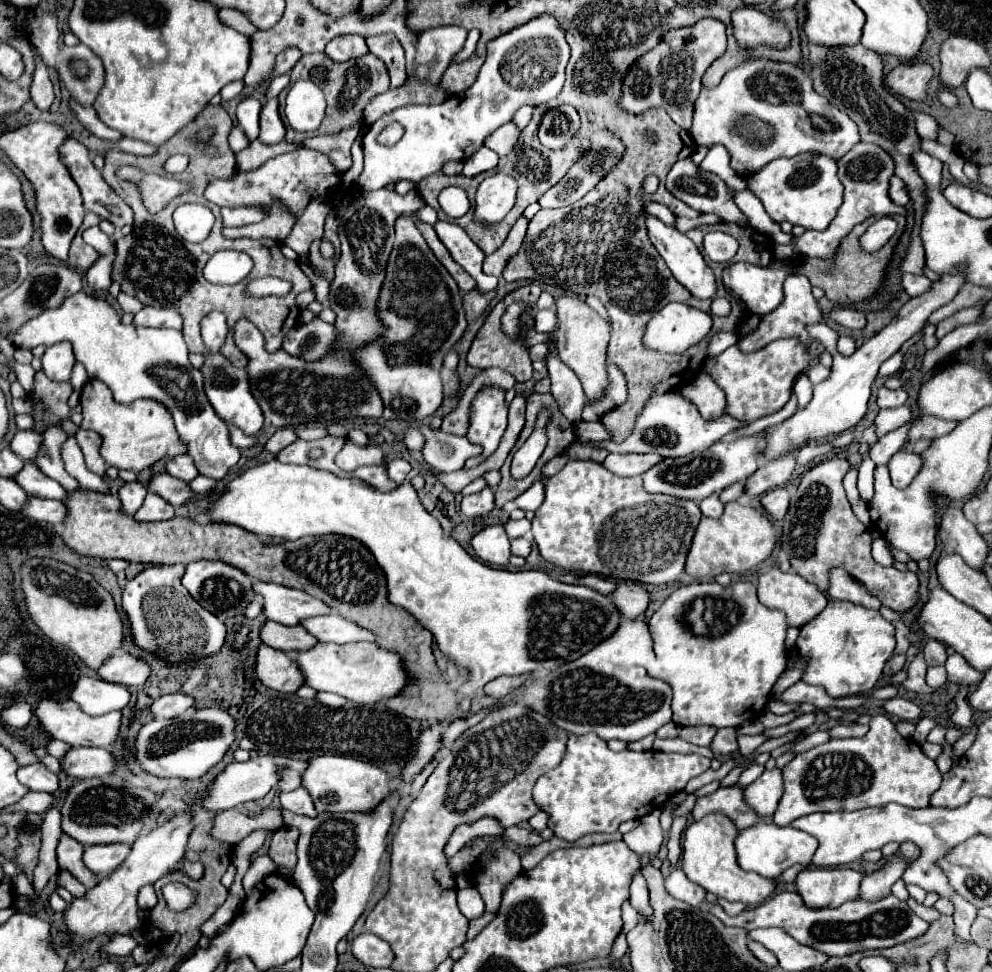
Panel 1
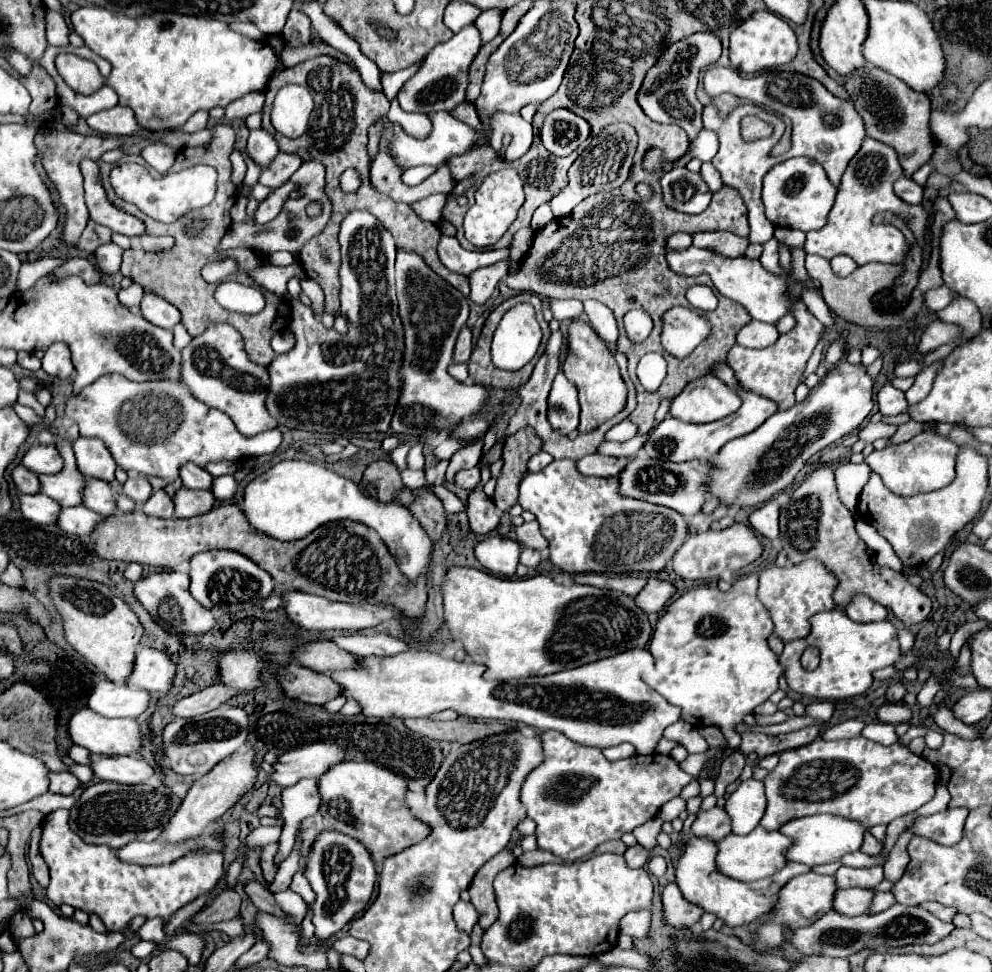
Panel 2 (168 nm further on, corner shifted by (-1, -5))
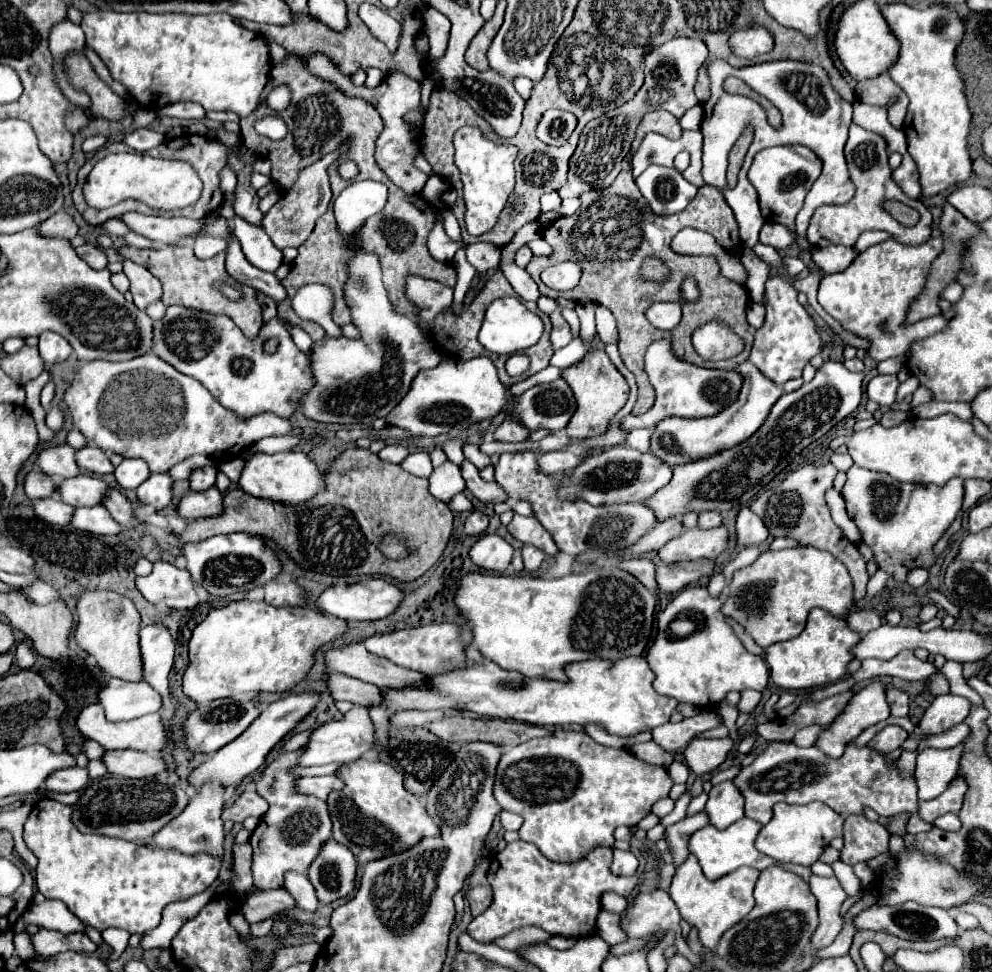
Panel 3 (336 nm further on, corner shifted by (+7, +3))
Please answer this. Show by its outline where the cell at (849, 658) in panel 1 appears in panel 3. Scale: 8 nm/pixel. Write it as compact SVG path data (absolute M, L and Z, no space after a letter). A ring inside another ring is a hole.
M812 609L808 623L800 637L792 641L782 641L780 645L770 645L766 649L766 663L770 667L772 681L786 691L808 691L812 687L824 687L836 683L848 675L848 663L854 659L852 649L862 639L862 633L852 631L842 617L832 617L822 609Z

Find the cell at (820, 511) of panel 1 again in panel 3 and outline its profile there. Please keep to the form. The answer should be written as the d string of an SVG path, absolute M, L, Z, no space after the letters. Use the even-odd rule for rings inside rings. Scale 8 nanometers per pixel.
M830 463L820 467L804 465L802 469L790 473L784 481L780 481L776 489L766 489L764 493L760 493L754 501L748 503L748 507L764 519L772 537L790 537L798 545L818 547L822 551L832 553L838 561L842 561L854 581L854 601L862 601L866 597L866 585L870 581L866 561L858 551L858 545L848 541L842 529L832 521L830 507L826 503L826 491L834 487L836 473L838 471Z

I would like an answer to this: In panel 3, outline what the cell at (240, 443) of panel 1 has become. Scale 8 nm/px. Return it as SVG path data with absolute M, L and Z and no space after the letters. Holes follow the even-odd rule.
M152 353L122 363L84 363L64 393L64 405L70 411L74 427L92 445L106 453L140 457L152 473L166 473L192 455L214 457L214 461L234 459L268 435L288 435L292 431L288 419L272 413L240 421L196 379L178 373Z

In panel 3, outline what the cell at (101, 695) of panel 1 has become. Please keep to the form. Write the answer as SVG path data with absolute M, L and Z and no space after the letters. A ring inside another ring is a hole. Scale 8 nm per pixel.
M108 677L98 693L98 703L104 707L110 721L128 721L160 711L162 697L144 681L128 683Z

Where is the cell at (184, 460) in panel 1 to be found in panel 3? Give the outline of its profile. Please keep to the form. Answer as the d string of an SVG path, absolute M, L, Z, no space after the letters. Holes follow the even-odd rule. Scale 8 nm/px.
M200 467L200 469L192 469L190 473L190 489L192 491L204 491L208 487L214 485L216 481L216 467Z

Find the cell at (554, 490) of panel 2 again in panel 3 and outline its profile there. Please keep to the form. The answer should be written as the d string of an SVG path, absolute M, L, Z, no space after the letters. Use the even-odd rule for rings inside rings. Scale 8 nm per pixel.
M464 445L464 455L466 459L470 459L478 469L482 469L484 465L492 465L494 471L496 471L496 483L508 493L510 499L514 501L528 501L532 505L532 511L534 511L534 517L544 525L544 529L552 535L554 543L558 545L558 549L562 553L568 553L568 555L582 555L586 551L590 551L590 547L594 549L602 549L602 551L614 551L614 553L620 553L624 549L628 549L630 545L634 545L640 537L644 537L654 525L656 525L656 515L652 513L652 509L648 509L648 505L644 503L622 503L622 505L588 505L586 501L572 501L572 499L560 499L558 497L558 489L564 481L564 475L546 475L540 471L540 467L536 465L536 453L502 453L500 457L496 457L496 461L484 453L478 451L478 445Z

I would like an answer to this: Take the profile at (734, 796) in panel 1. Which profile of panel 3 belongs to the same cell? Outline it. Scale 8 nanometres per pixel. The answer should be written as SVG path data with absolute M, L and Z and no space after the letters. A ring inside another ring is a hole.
M702 811L702 813L696 813L692 817L684 817L682 821L670 825L666 829L666 835L668 835L668 841L672 845L672 857L674 857L674 865L678 867L684 859L686 859L686 851L688 851L688 841L690 841L690 835L702 827L706 827L710 821L708 821L708 815Z

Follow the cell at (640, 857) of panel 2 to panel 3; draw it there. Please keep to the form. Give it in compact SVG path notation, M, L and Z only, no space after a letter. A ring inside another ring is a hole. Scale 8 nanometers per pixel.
M614 849L614 861L610 865L610 871L614 875L634 875L638 867L638 859L630 851Z

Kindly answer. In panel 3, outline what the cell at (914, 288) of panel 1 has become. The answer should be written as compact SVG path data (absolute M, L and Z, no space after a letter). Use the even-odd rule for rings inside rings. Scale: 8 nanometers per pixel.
M954 281L952 285L948 285L948 289L944 289L944 293L940 293L940 299L946 299L954 305L960 299L960 295L962 295L962 287Z

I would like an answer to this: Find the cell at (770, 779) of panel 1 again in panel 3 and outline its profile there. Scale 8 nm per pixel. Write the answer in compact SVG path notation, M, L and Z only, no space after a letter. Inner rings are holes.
M734 781L714 785L708 795L706 813L714 827L724 829L744 817L744 797L740 797L740 789L736 789Z

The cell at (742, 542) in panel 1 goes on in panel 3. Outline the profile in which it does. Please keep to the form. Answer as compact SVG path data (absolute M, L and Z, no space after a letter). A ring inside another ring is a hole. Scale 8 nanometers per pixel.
M720 525L716 529L700 529L692 527L686 529L682 535L668 541L660 547L658 557L664 563L680 563L680 561L700 561L710 559L714 561L726 547L728 547L728 527Z

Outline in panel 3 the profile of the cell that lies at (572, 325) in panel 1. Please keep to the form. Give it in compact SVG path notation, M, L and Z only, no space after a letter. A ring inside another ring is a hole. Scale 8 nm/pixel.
M590 347L584 359L562 369L562 379L572 387L578 403L576 413L572 415L572 419L564 429L570 439L582 439L582 437L604 433L608 427L608 421L622 409L622 405L628 399L628 383L620 375L620 371L614 367L614 363L608 359L604 349Z

